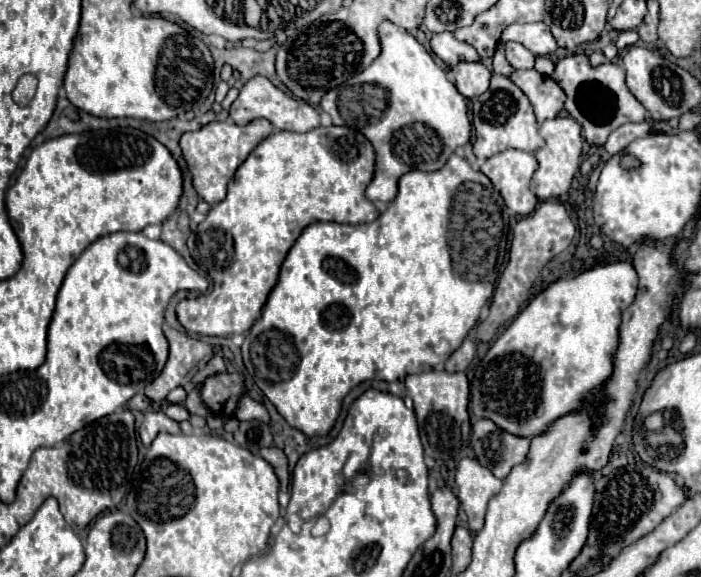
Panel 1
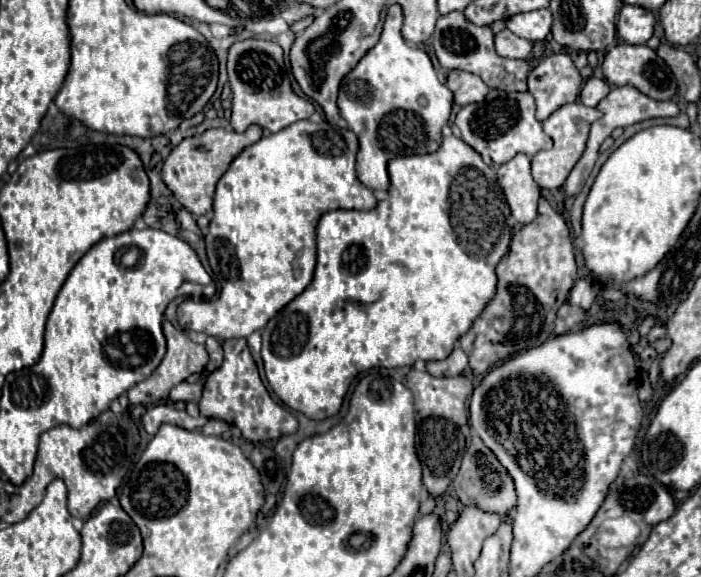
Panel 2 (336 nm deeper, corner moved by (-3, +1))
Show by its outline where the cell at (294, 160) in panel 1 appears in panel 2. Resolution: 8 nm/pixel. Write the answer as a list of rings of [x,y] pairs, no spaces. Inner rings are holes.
[[[299,120],[277,134],[263,136],[231,162],[229,170],[217,182],[213,220],[205,236],[207,258],[219,284],[219,296],[198,301],[188,298],[181,302],[177,320],[183,330],[205,332],[217,340],[247,338],[255,330],[261,330],[285,304],[309,286],[317,262],[315,228],[319,218],[337,208],[371,210],[377,204],[373,192],[355,174],[357,150],[357,136],[351,130],[333,128],[329,122],[315,124],[311,120]]]

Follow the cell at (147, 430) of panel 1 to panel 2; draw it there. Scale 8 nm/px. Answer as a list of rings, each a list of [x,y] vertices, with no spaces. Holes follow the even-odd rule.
[[[159,404],[159,406],[153,406],[145,412],[143,416],[143,428],[149,436],[153,436],[153,432],[157,432],[157,428],[161,424],[175,424],[175,426],[181,426],[185,430],[197,430],[205,424],[205,418],[191,418],[187,412],[181,412],[177,408],[173,408],[171,404]]]

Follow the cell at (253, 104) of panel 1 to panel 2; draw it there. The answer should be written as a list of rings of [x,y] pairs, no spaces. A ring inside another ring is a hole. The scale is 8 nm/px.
[[[257,38],[235,42],[229,48],[227,72],[233,92],[231,126],[235,132],[245,132],[251,124],[257,124],[269,132],[279,132],[297,120],[309,118],[315,112],[315,106],[309,100],[299,98],[293,92],[291,80],[285,72],[283,50],[277,42]]]

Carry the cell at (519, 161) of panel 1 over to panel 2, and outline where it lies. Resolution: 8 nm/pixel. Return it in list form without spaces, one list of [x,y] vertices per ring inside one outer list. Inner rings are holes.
[[[517,154],[509,162],[499,166],[499,186],[511,208],[511,216],[519,224],[529,224],[537,216],[539,186],[531,176],[531,160],[525,154]]]

